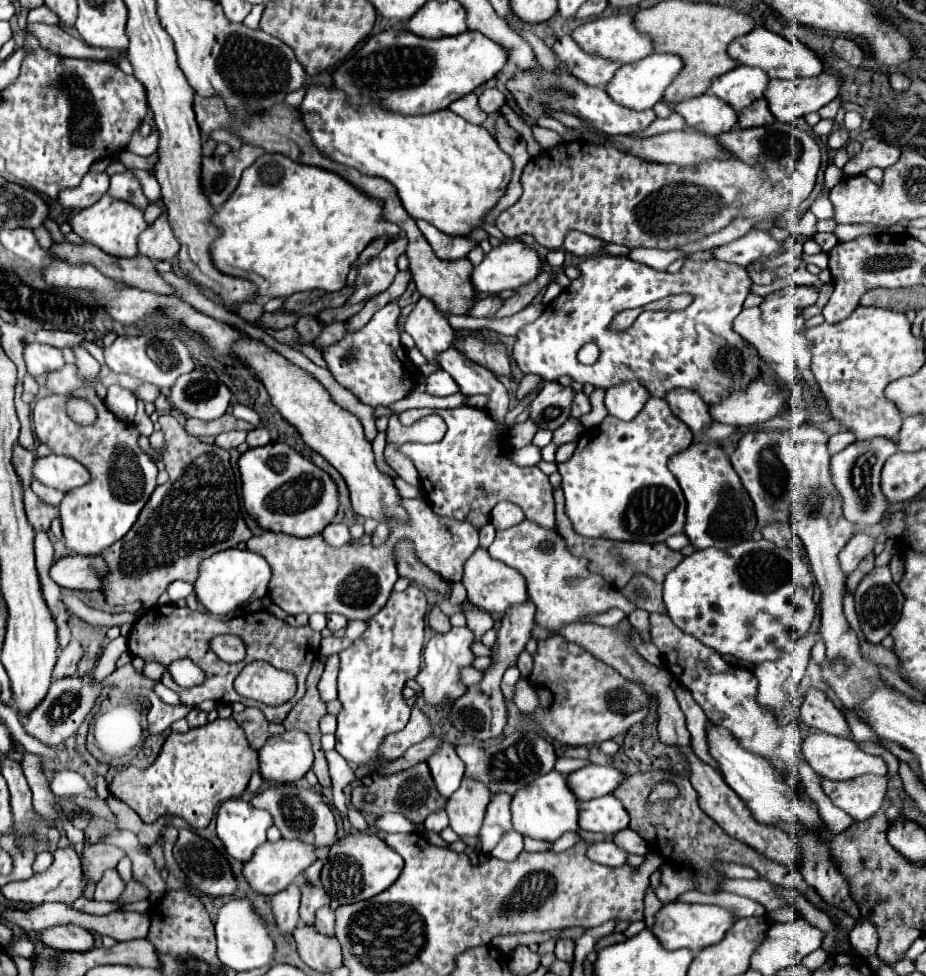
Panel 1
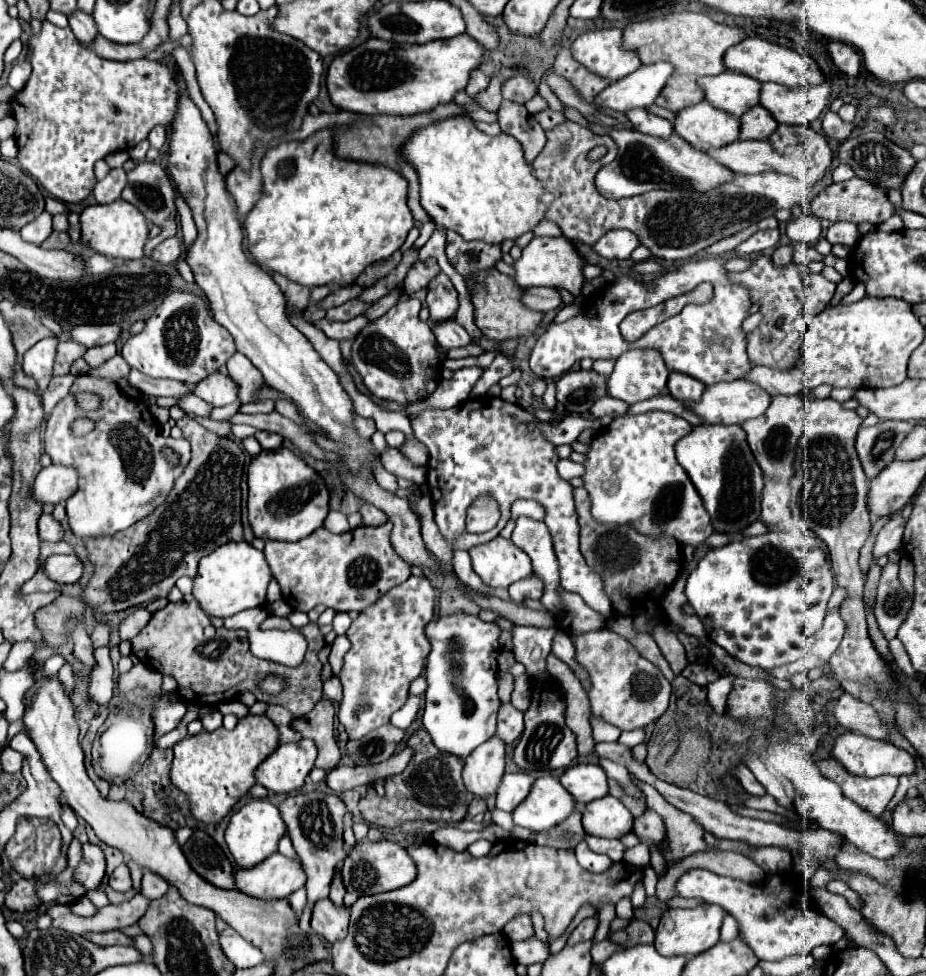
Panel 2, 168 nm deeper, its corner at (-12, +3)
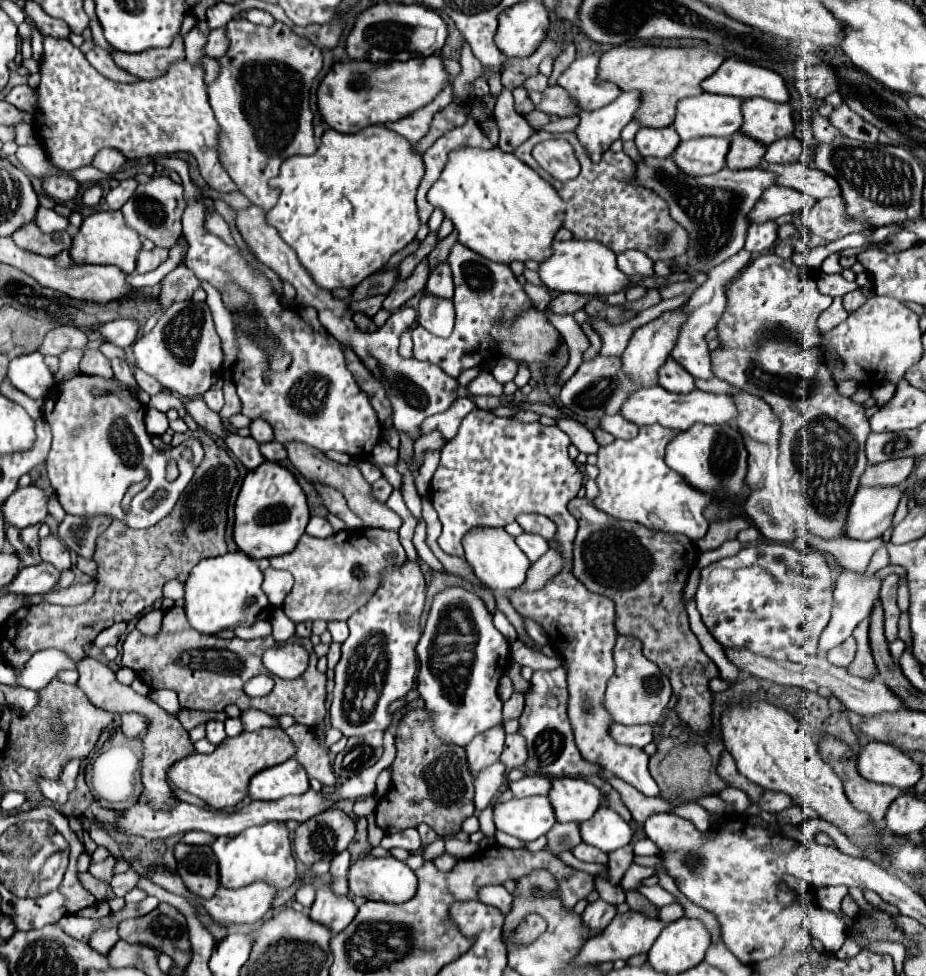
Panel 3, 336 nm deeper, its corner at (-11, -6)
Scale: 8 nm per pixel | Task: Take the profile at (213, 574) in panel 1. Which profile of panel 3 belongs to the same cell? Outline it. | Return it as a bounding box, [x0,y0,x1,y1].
[184,552,272,634]

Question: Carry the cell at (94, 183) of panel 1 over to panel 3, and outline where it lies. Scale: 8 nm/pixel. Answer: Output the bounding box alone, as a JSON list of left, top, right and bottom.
[106,180,138,210]

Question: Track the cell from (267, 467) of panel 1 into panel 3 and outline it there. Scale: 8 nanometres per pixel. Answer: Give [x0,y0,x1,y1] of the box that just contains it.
[234,462,308,560]

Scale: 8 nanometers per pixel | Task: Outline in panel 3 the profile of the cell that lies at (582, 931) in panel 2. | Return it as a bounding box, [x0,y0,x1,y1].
[582,900,616,930]

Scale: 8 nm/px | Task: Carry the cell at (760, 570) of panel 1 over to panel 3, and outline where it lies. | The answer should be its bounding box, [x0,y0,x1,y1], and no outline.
[696,544,834,662]

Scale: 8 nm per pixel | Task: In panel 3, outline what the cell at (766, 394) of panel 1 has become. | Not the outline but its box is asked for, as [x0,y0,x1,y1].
[620,386,738,432]

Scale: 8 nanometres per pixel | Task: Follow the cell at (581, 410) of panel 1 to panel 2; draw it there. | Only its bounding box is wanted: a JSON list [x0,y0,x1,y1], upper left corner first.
[591,395,629,417]

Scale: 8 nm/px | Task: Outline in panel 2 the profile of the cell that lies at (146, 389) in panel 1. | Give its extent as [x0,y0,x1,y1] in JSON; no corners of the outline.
[177,393,213,417]

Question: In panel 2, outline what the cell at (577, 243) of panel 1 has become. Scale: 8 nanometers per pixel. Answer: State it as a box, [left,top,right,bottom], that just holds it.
[595,229,639,259]

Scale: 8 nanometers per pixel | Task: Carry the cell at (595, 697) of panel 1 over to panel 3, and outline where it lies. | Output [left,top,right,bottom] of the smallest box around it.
[606,636,672,724]

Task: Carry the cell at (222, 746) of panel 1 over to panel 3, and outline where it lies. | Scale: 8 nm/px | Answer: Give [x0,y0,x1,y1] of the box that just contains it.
[168,728,294,810]

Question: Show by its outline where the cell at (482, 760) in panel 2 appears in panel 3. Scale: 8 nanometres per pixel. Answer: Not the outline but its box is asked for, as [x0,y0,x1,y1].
[466,726,504,774]

